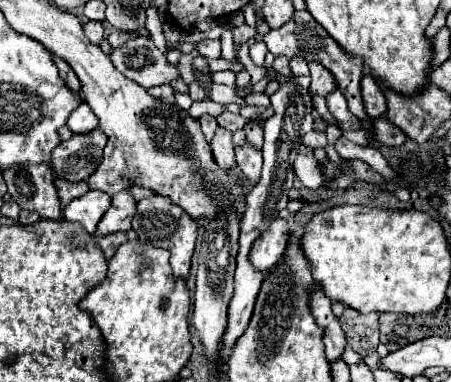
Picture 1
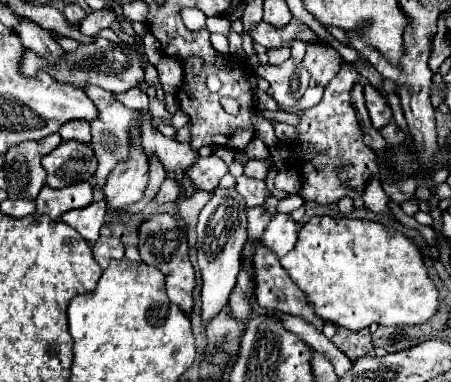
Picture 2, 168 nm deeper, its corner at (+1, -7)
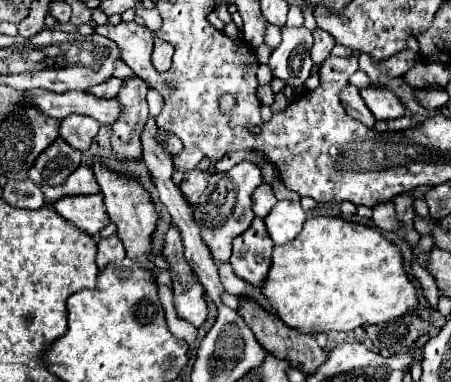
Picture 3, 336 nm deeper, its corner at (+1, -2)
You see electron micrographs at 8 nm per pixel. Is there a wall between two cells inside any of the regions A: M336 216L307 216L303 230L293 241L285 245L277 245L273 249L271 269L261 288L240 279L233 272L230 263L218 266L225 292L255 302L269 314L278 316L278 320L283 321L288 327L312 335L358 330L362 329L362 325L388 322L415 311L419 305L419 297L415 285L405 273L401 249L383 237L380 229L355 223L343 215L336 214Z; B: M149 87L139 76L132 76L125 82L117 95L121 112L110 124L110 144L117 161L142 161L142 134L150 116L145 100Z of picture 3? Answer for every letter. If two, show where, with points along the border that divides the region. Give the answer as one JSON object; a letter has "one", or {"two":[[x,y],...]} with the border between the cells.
{"A":{"two":[[260,288],[259,290],[275,308],[277,315]]},"B":"one"}

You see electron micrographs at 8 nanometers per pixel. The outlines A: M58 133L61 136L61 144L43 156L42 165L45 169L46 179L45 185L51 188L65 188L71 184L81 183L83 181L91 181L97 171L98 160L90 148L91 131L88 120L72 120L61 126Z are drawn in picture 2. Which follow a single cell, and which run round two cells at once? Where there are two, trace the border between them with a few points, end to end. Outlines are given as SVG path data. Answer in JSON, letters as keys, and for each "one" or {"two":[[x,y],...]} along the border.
{"A":{"two":[[62,141],[76,139],[89,145]]}}

